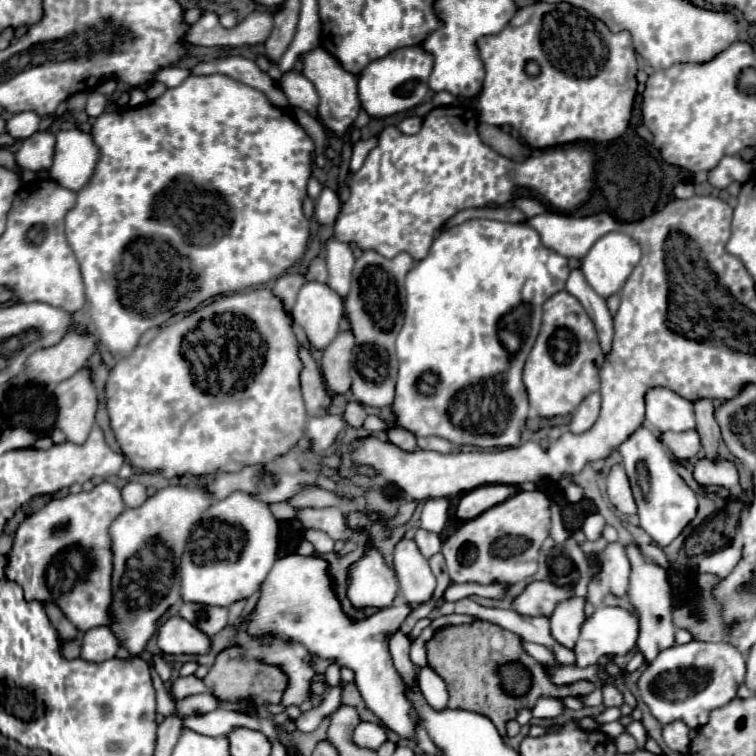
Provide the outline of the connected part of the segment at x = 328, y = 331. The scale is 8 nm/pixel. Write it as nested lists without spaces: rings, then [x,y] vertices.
[[[308,282],[300,288],[292,314],[316,350],[324,350],[336,334],[350,328],[344,320],[343,299],[320,282]]]

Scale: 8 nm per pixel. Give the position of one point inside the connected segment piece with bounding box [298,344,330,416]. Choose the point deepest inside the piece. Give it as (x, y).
(316, 398)

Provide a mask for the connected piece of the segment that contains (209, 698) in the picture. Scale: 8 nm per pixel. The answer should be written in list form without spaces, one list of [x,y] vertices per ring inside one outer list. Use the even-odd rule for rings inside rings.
[[[194,694],[194,696],[188,696],[188,698],[182,698],[182,700],[176,700],[176,710],[178,714],[182,716],[190,716],[190,714],[196,714],[196,712],[212,712],[212,710],[218,710],[218,708],[224,708],[226,702],[218,702],[218,698],[214,698],[214,694]]]

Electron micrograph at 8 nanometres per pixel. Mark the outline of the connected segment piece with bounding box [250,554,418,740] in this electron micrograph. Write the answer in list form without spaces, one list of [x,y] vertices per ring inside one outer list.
[[[290,554],[280,558],[270,570],[268,578],[262,582],[262,596],[256,604],[250,632],[254,636],[272,632],[274,636],[286,638],[288,642],[304,644],[314,656],[332,658],[352,668],[356,672],[356,686],[366,706],[400,738],[414,740],[418,716],[412,700],[408,698],[402,676],[394,670],[388,652],[388,638],[400,628],[400,624],[416,606],[402,600],[402,604],[396,604],[388,610],[378,610],[362,622],[350,622],[332,592],[326,568],[328,564],[318,556]]]

